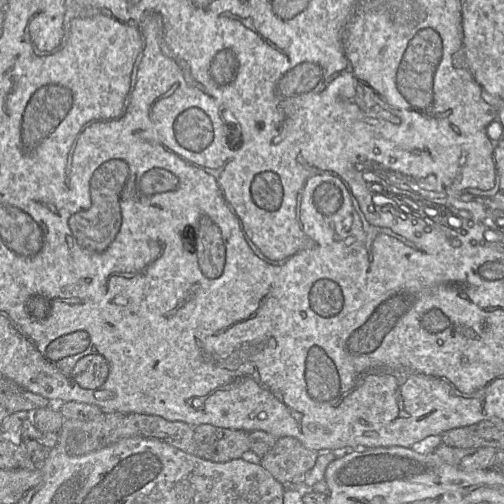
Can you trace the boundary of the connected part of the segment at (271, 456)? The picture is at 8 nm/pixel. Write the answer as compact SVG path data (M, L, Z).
M282 437L277 439L273 448L259 463L286 488L293 478L304 476L311 470L318 456L318 452L306 448L296 438Z

